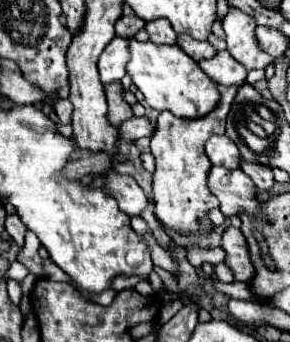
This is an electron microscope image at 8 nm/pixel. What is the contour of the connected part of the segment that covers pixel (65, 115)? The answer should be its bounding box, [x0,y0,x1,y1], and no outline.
[54,100,72,124]

